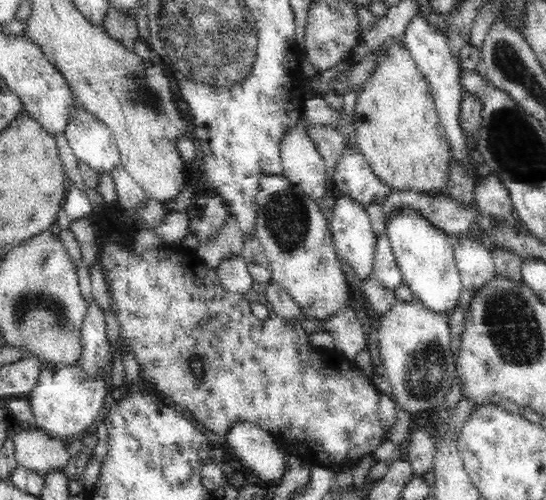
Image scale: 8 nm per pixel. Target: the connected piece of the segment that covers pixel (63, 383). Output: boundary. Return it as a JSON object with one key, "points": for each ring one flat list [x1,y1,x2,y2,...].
{"points":[[41,362,35,387,26,397,28,405,31,406,29,427,44,431,51,438,68,444,83,436,95,423,97,415,106,404,107,385,103,378,99,378,97,382,83,382,79,371,79,366,75,364]]}

